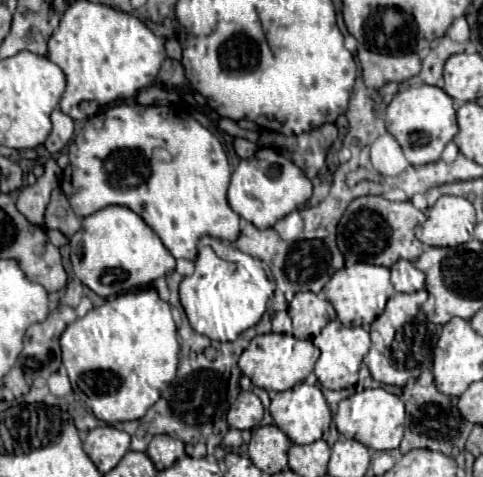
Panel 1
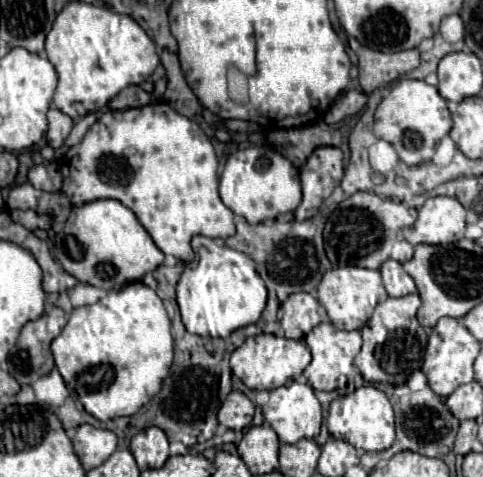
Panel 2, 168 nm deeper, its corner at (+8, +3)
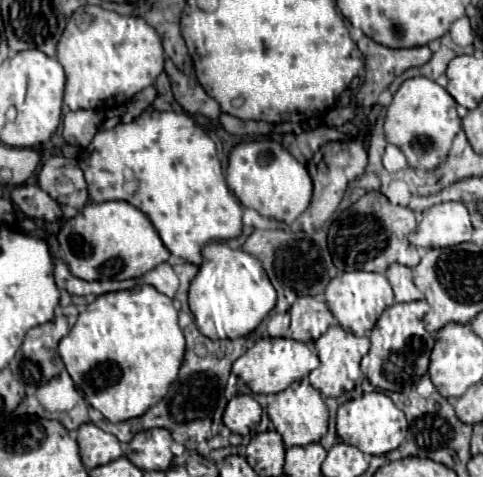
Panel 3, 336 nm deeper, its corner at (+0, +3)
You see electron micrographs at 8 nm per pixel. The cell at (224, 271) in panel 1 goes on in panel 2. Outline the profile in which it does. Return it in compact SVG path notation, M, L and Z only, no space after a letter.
M204 235L192 239L192 249L194 259L186 263L176 285L176 301L186 329L200 337L228 337L232 331L256 323L266 305L266 285L258 275L254 261L246 253Z

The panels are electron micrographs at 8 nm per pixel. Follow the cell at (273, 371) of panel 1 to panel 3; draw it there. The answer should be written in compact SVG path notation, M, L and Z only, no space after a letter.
M264 337L258 339L240 359L232 365L232 373L238 375L254 393L280 393L286 387L290 387L294 381L304 379L312 369L320 365L316 351L300 341L294 339L272 339Z

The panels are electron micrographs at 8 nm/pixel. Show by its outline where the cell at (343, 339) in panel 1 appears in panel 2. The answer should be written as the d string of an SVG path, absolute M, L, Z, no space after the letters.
M326 321L326 323L316 325L304 337L304 341L312 351L312 361L304 369L304 377L308 379L308 383L314 389L320 389L320 391L332 391L333 389L340 396L344 396L361 386L374 384L374 381L364 381L360 369L356 367L356 355L360 353L360 347L362 347L362 333L360 331L336 329L330 321Z

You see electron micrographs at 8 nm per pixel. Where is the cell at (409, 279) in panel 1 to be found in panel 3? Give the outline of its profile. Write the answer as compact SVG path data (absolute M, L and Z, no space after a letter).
M392 263L386 271L386 279L394 289L394 303L410 303L410 301L426 301L424 294L418 291L412 279L412 269Z

